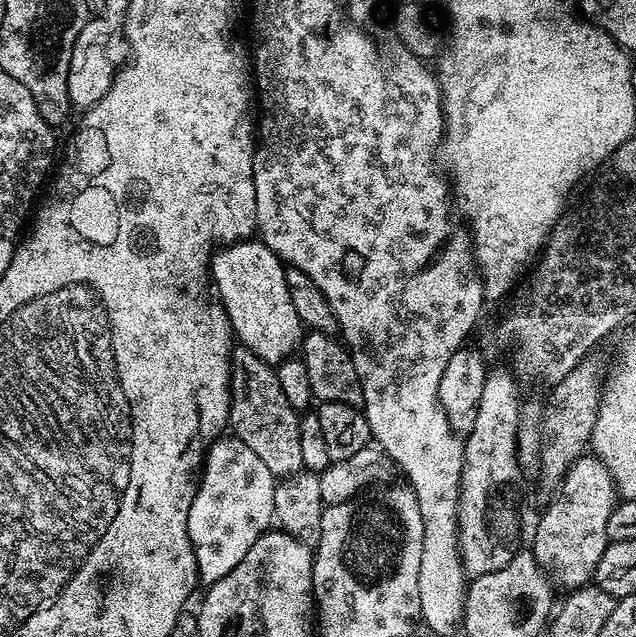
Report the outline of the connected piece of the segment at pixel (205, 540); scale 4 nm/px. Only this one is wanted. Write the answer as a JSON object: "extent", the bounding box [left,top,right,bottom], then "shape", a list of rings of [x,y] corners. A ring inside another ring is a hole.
{"extent":[188,436,276,584],"shape":[[[221,436],[208,447],[188,517],[188,535],[201,583],[211,584],[234,572],[242,564],[242,556],[254,548],[254,540],[268,533],[276,517],[276,484],[270,468],[235,436]]]}

